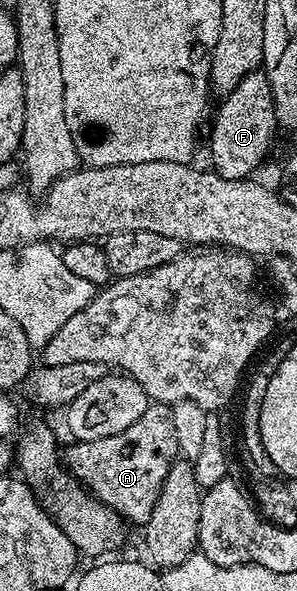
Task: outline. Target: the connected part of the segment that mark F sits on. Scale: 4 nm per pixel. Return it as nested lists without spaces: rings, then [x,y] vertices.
[[[264,70],[247,73],[247,77],[243,77],[243,81],[239,81],[239,85],[235,85],[235,89],[231,89],[220,102],[213,119],[213,132],[209,135],[212,170],[224,179],[250,178],[253,170],[264,161],[273,143],[273,130],[279,127],[271,81],[267,81]]]

